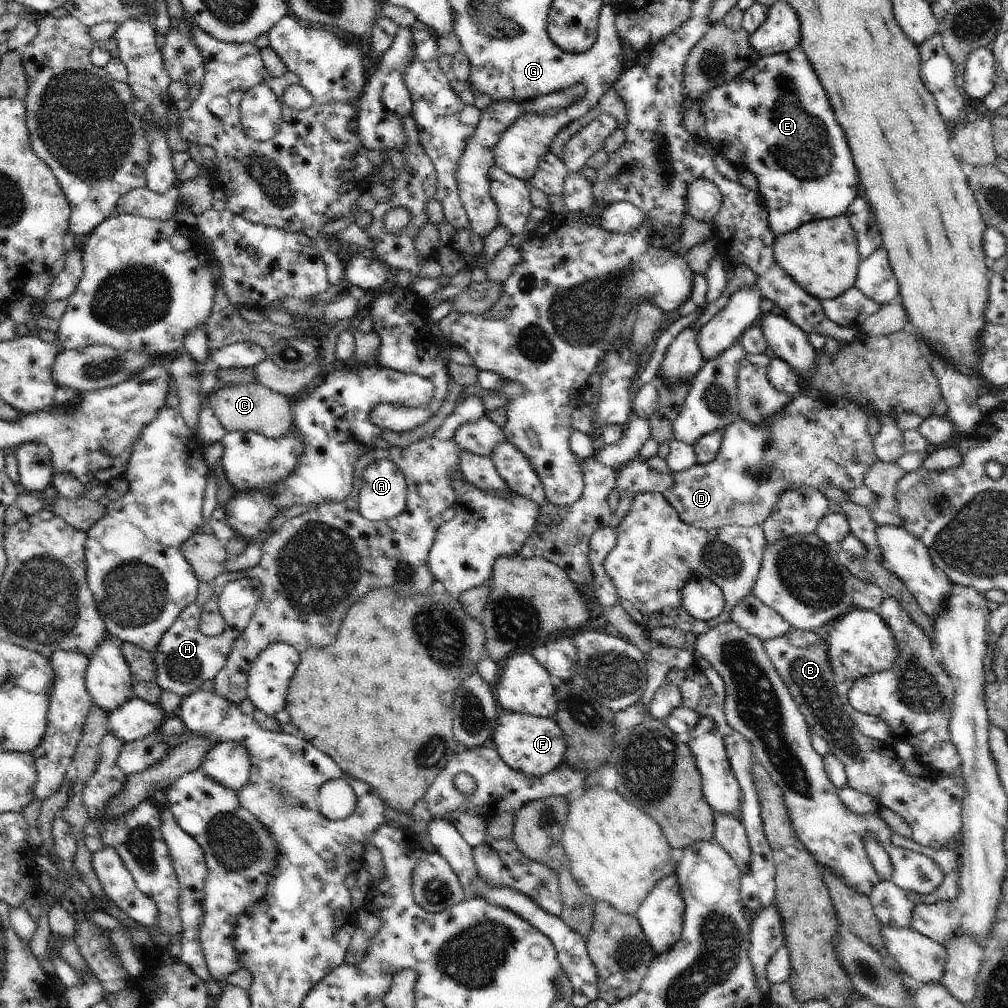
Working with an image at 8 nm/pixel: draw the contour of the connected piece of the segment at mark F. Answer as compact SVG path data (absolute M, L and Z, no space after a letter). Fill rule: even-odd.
M502 711L496 720L496 728L489 744L494 746L500 758L512 767L512 770L533 777L552 772L565 760L568 748L566 735L554 719L510 711Z

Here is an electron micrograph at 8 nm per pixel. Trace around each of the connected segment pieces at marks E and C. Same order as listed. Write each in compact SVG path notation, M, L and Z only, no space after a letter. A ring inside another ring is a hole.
M800 46L769 57L761 56L736 80L705 92L697 101L692 102L686 92L684 96L684 110L696 108L704 115L709 143L717 154L726 157L740 170L750 170L756 176L759 182L757 190L767 208L768 228L775 238L807 222L844 215L856 200L860 174L852 162L846 134L838 126L828 96Z
M262 383L217 387L206 400L220 424L228 431L252 431L266 438L279 439L289 433L293 424L291 401L282 393L274 392Z

